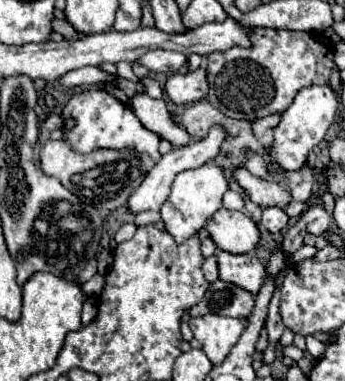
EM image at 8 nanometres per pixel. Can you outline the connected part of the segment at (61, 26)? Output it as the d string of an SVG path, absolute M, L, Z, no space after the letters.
M53 19L51 21L51 29L53 31L57 31L57 33L61 33L65 39L75 39L75 37L85 37L85 35L77 35L77 31L65 21L65 19Z

